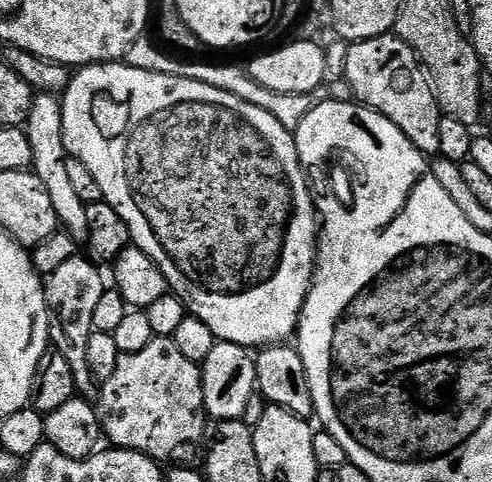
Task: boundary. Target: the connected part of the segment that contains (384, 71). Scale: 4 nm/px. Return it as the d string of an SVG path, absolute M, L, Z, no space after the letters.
M395 34L357 40L349 43L347 48L344 76L356 95L353 97L365 108L372 108L390 118L390 122L394 122L394 126L398 126L398 130L402 130L402 134L406 134L409 142L425 157L435 157L440 151L438 126L442 113L416 51Z

